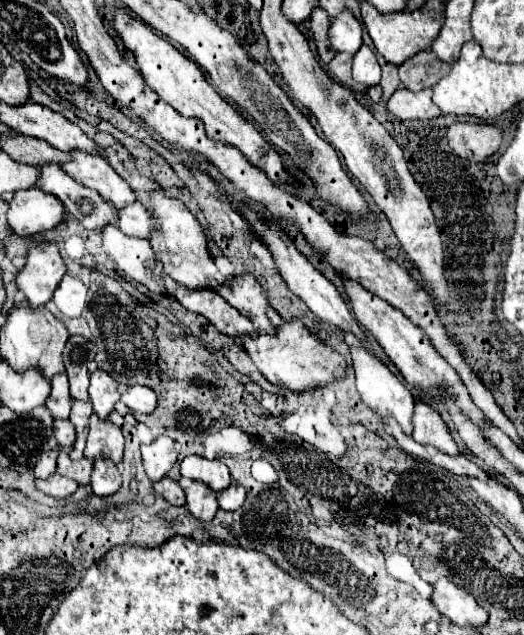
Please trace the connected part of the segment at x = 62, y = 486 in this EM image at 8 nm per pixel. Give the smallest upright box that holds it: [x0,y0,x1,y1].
[37,474,79,500]

